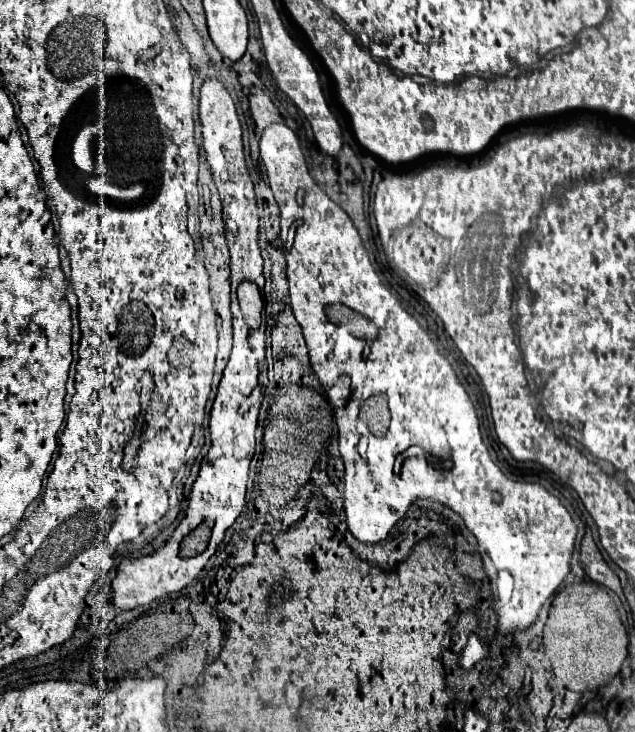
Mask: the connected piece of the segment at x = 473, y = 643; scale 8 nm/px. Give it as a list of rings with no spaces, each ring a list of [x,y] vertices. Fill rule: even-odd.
[[[470,634],[468,644],[460,652],[458,664],[460,664],[462,670],[470,670],[470,668],[474,668],[476,662],[488,658],[488,654],[490,654],[490,642],[482,640],[478,634]]]

